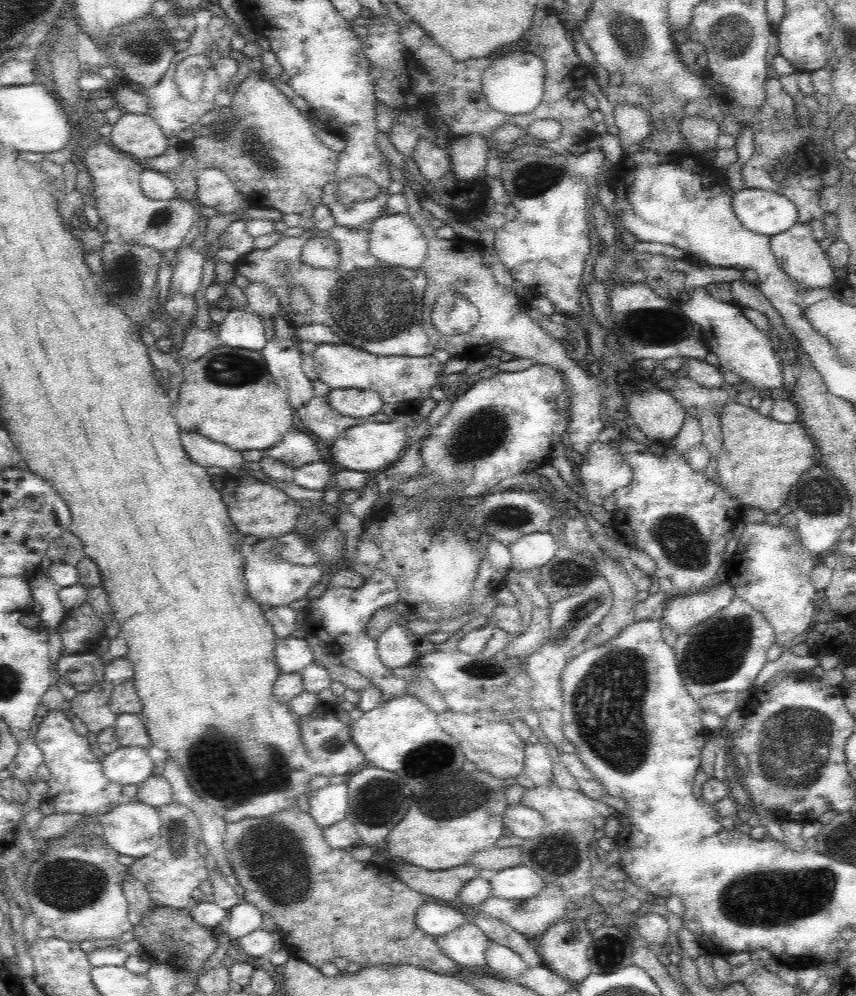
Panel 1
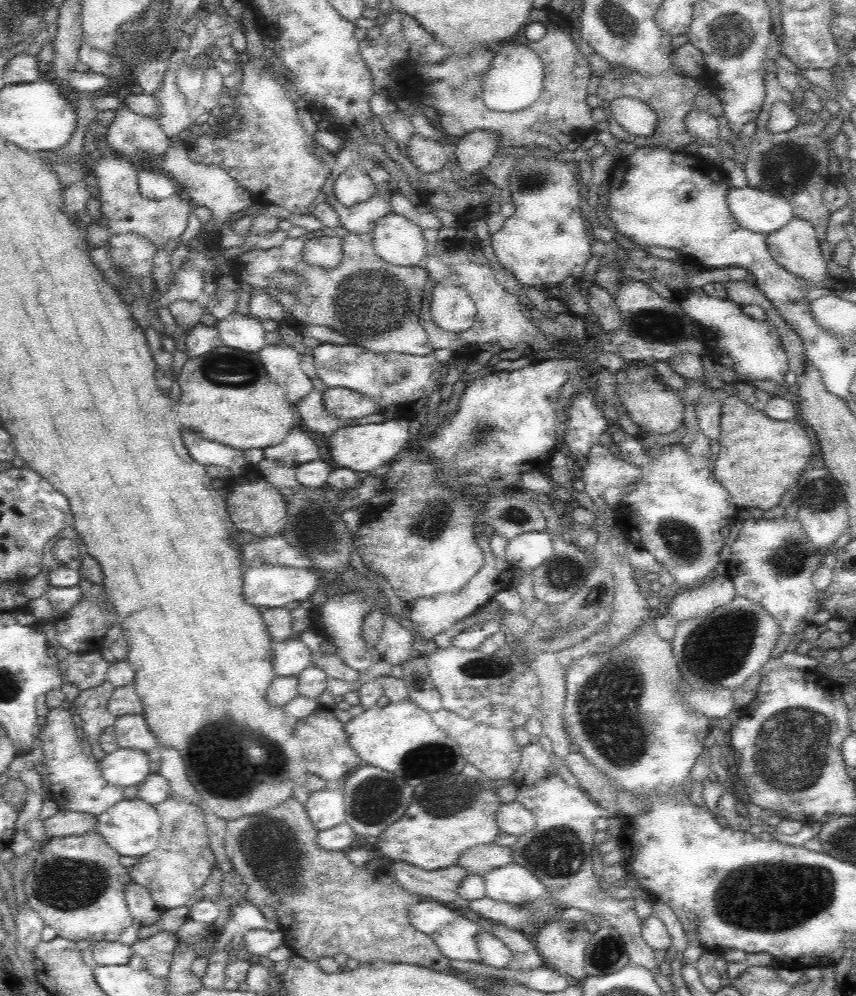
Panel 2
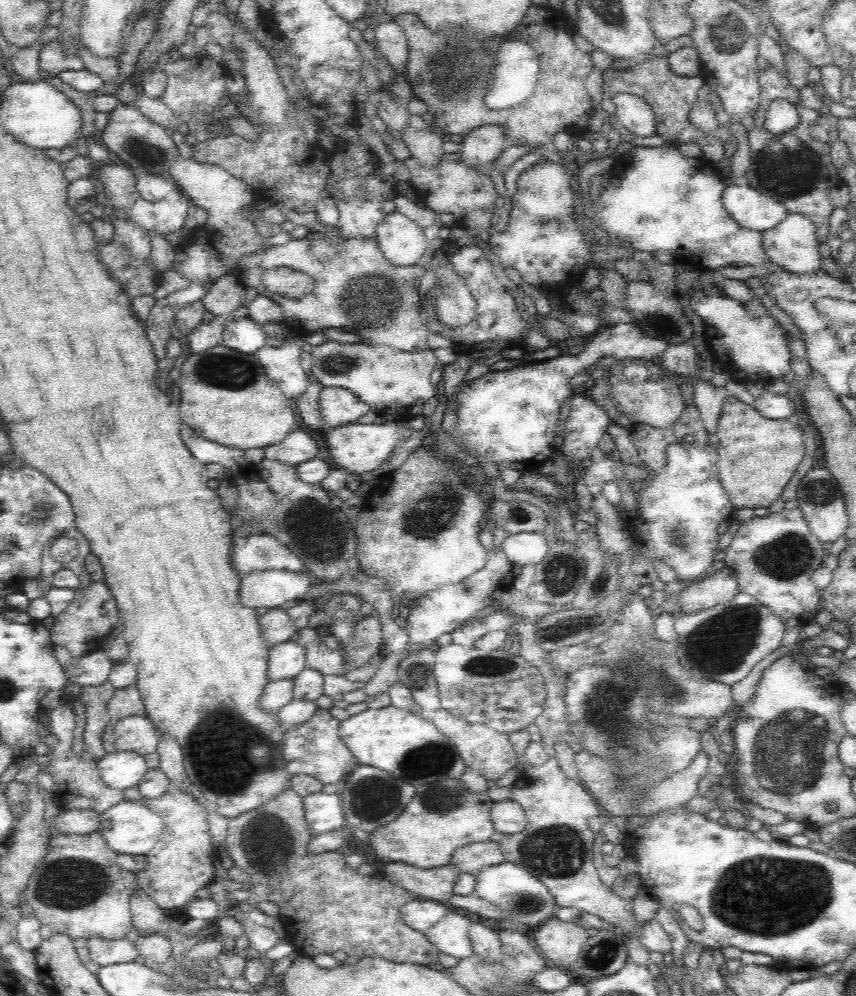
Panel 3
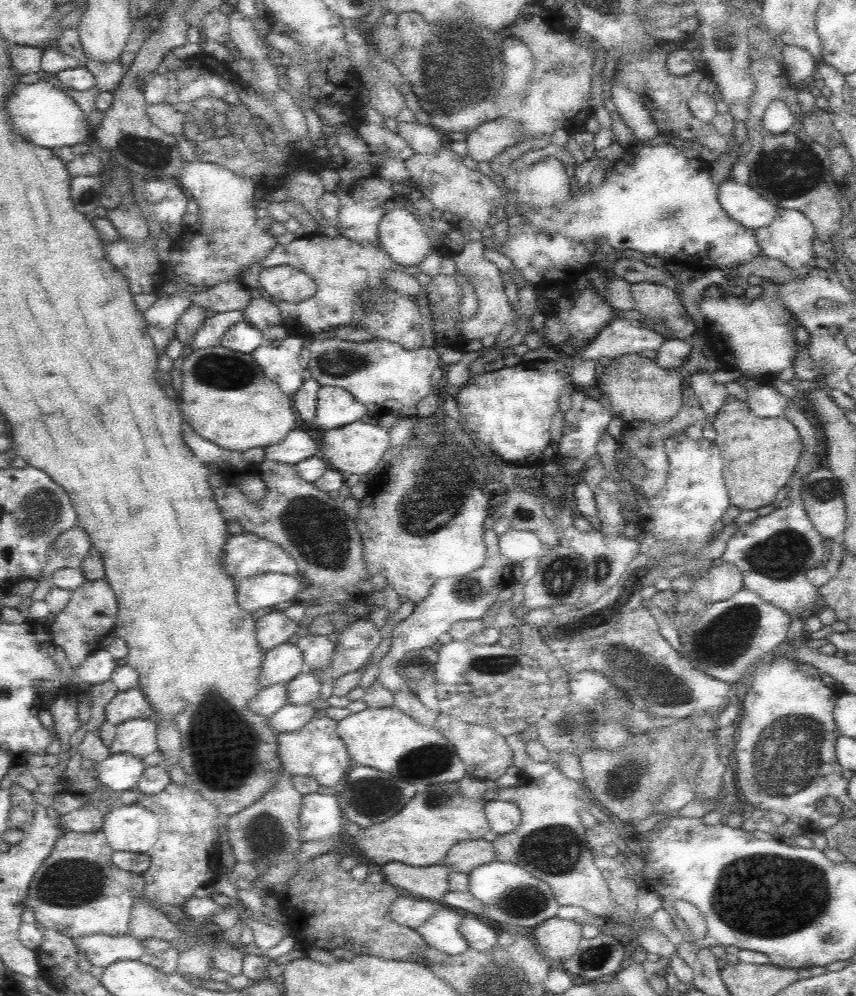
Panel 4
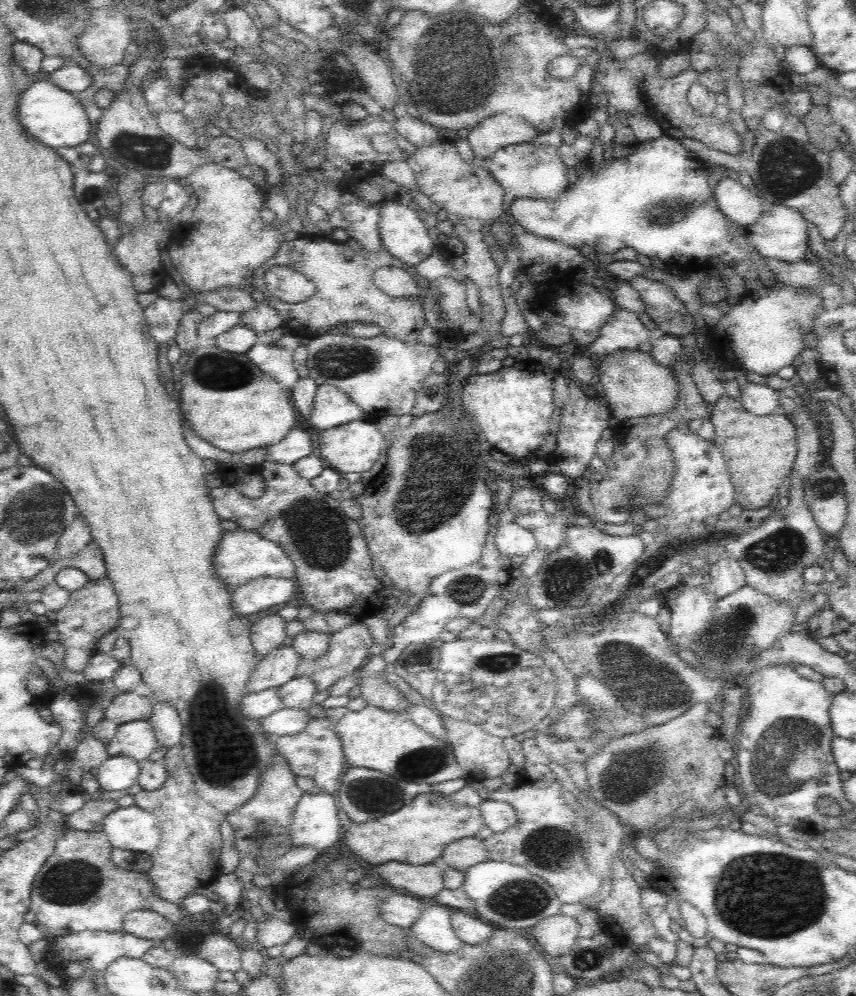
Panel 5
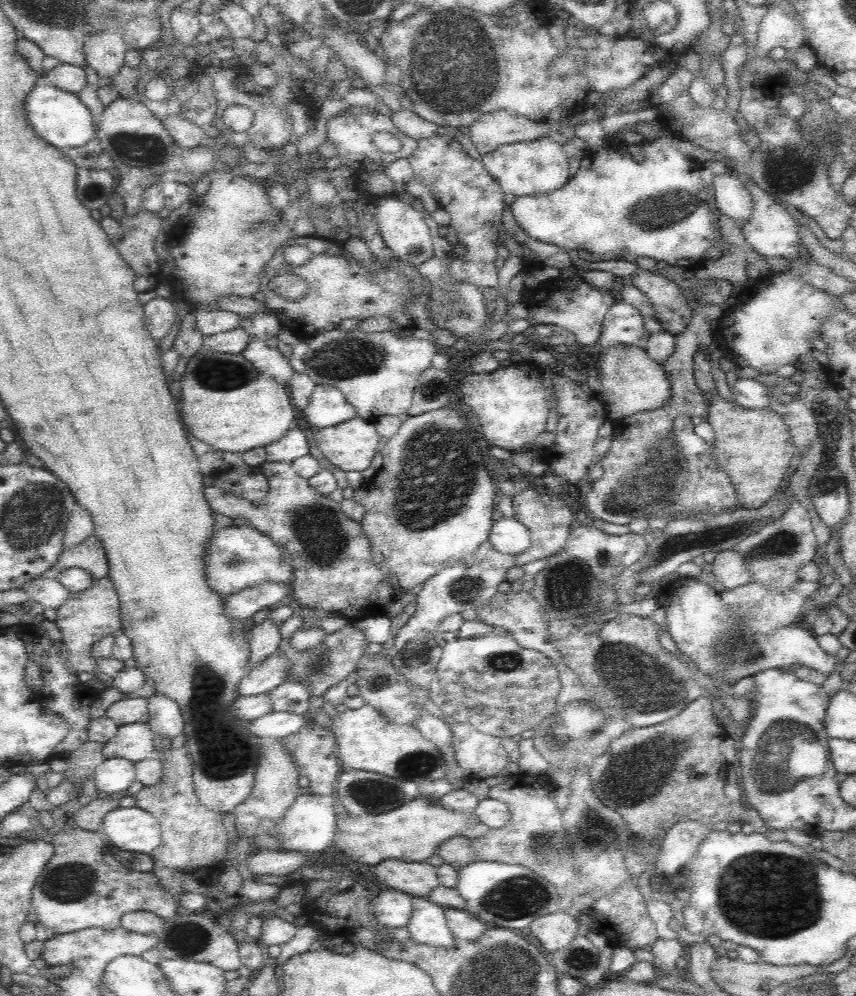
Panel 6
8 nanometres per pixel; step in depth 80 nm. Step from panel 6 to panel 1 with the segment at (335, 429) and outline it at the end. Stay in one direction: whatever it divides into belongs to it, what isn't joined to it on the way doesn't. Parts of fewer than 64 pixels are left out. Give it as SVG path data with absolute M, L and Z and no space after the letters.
M398 419L390 422L364 422L362 426L352 426L343 430L334 438L330 450L332 460L340 464L340 468L357 470L358 472L372 472L380 468L388 468L398 461L409 446L406 438L406 427Z

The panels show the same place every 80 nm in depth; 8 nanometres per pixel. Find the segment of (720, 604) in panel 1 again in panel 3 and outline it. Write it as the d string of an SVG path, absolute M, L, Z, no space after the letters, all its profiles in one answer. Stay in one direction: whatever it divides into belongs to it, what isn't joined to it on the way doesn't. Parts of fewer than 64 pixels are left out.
M729 567L711 570L700 580L689 582L679 595L679 610L696 613L715 605L730 603L738 592L736 571Z

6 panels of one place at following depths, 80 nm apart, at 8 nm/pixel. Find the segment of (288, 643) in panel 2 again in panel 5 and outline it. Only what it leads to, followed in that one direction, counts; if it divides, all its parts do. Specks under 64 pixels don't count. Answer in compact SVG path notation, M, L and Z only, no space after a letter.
M282 645L258 659L248 680L248 692L282 687L297 676L300 656L289 646Z

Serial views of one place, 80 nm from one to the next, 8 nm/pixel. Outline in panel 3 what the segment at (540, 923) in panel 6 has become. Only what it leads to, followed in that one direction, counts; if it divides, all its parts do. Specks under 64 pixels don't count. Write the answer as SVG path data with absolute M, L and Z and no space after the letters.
M555 914L538 926L535 940L536 950L549 965L571 972L588 933L578 923L562 921Z

